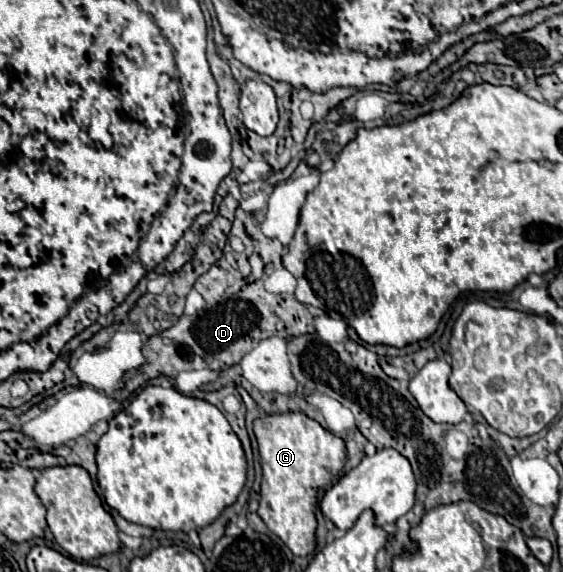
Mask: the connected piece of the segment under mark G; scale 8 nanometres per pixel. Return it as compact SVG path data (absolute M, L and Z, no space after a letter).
M301 412L267 414L253 422L253 430L263 464L259 516L295 556L307 556L317 548L317 492L335 480L333 474L343 470L345 442Z

